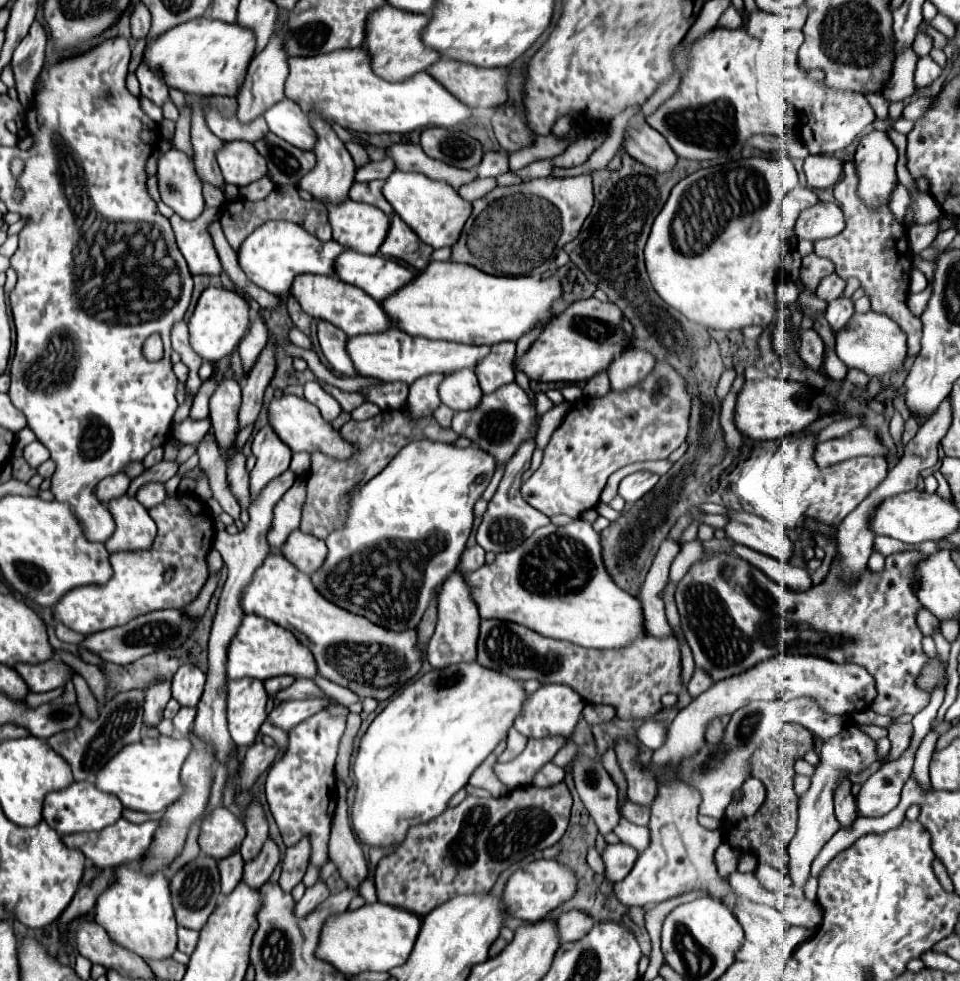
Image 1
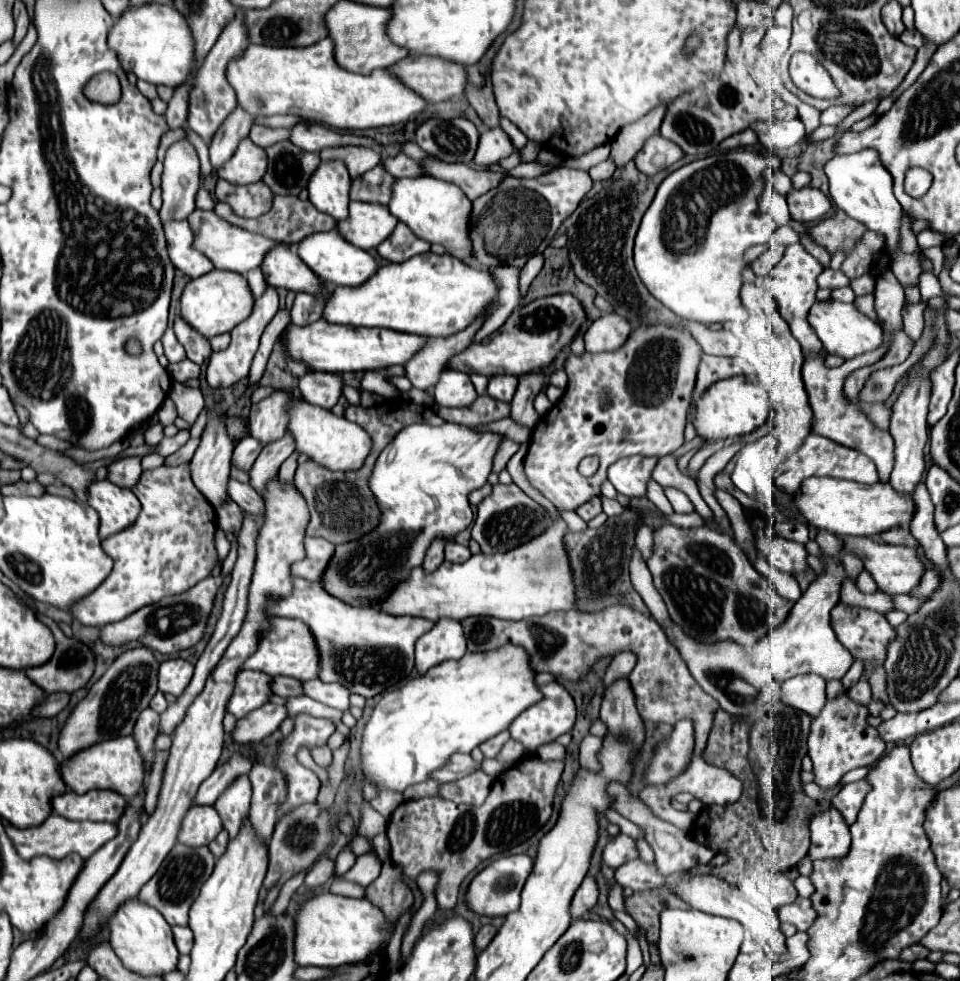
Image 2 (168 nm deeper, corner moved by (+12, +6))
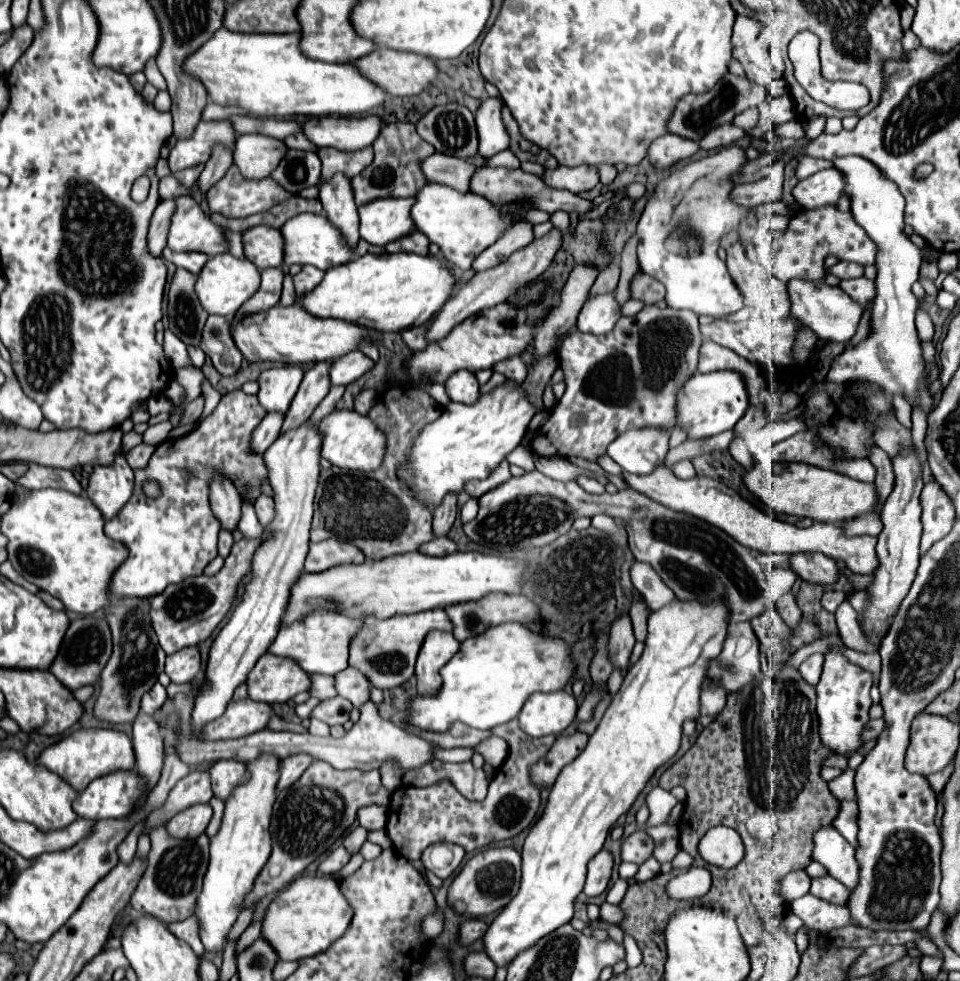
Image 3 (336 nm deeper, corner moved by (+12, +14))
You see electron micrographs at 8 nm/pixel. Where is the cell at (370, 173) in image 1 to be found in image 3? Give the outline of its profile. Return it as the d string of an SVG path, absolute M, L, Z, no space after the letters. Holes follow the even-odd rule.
M433 153L425 159L421 159L419 165L421 165L425 179L439 181L439 183L449 185L459 191L469 191L467 181L471 179L471 173L475 171L475 167L465 163L463 159L443 155L443 153Z

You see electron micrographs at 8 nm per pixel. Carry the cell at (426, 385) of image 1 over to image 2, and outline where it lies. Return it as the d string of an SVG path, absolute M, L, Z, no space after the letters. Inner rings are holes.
M471 325L471 329L465 329L463 333L455 333L455 337L427 337L431 345L423 349L423 353L415 353L411 361L407 361L405 371L411 379L415 389L431 389L435 381L439 379L439 373L443 373L449 359L457 353L461 353L469 343L471 337L479 331L479 325Z

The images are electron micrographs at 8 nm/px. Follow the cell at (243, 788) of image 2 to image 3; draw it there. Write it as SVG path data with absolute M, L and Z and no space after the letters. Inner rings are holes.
M223 759L221 763L215 763L211 769L211 783L213 783L213 795L221 801L227 801L235 787L249 781L249 771L243 763Z

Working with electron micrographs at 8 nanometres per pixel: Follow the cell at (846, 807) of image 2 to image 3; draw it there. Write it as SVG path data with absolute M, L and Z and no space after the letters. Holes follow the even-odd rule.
M845 799L841 801L839 813L833 821L833 827L855 847L855 833L857 833L857 801Z

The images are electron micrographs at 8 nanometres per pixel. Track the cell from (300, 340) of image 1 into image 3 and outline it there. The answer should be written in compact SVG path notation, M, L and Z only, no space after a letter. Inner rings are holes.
M365 389L355 397L355 411L361 415L367 415L367 411L371 409L371 405L375 403L375 391L373 389Z

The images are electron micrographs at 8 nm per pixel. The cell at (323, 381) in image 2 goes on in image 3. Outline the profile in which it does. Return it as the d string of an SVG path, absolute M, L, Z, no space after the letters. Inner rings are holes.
M361 351L359 353L347 353L347 357L341 357L329 369L331 387L349 385L351 381L355 381L363 373L367 373L371 367L373 367L373 361L367 355L363 355Z

